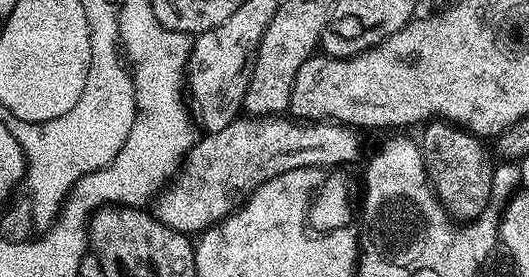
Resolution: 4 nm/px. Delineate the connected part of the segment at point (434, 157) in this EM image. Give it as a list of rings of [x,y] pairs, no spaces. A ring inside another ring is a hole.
[[[433,120],[424,127],[419,137],[421,155],[425,158],[425,172],[437,199],[457,220],[472,220],[486,213],[493,197],[495,162],[489,159],[484,141],[468,128],[446,120]]]

